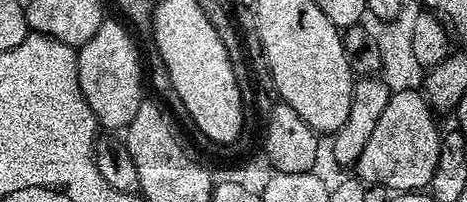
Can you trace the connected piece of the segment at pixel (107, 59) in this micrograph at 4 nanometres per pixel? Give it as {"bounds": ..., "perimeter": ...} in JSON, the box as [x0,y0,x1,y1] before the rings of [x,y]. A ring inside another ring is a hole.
{"bounds":[77,19,144,130],"perimeter":[[[103,19],[100,30],[77,49],[80,90],[99,125],[106,130],[125,129],[136,118],[136,110],[140,110],[144,99],[144,60],[138,57],[138,48],[130,37],[131,29],[118,20]]]}

